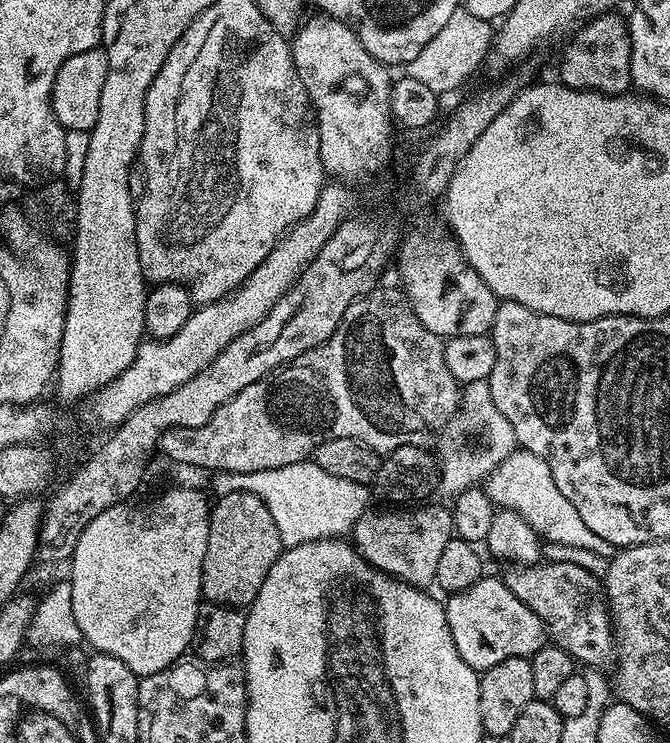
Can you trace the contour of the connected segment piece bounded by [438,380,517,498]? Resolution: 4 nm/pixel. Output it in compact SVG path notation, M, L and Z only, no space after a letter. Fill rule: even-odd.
M487 380L463 385L460 412L465 422L474 431L480 432L484 445L474 449L472 456L459 456L458 453L452 452L445 460L442 460L442 467L438 472L438 488L439 491L444 491L448 498L455 498L462 490L479 485L492 469L517 447L514 426L510 426L510 422L506 422L506 414L502 414L498 406L494 406L494 398L490 398L490 386Z

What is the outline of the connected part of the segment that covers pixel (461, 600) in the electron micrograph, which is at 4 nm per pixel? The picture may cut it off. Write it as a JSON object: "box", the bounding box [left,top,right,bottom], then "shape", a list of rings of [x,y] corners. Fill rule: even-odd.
{"box":[444,574,546,673],"shape":[[[491,574],[466,590],[451,593],[444,604],[444,613],[454,646],[458,646],[458,654],[462,654],[470,667],[479,673],[490,666],[498,666],[498,662],[506,662],[506,658],[530,658],[546,643],[544,623],[538,614],[534,614],[526,602],[515,596],[503,579],[496,577],[495,580]]]}

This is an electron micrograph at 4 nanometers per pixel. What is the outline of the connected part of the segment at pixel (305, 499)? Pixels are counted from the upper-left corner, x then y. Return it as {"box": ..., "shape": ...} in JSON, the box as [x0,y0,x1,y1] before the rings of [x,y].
{"box":[212,462,370,548],"shape":[[[314,462],[257,472],[217,471],[213,476],[216,477],[212,480],[212,488],[217,497],[235,492],[249,492],[266,502],[266,510],[270,510],[270,518],[274,518],[274,526],[278,526],[280,543],[284,548],[296,548],[306,542],[331,540],[351,533],[356,519],[370,508],[369,485],[326,474],[326,470],[322,470]]]}

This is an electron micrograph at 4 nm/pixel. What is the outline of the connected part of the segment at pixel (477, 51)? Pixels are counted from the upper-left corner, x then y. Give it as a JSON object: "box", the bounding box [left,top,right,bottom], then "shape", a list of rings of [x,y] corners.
{"box":[406,7,494,94],"shape":[[[464,7],[456,8],[450,19],[423,47],[422,53],[406,66],[406,74],[425,83],[430,90],[438,94],[450,92],[462,85],[483,62],[487,52],[491,51],[494,30],[491,23],[472,15]]]}

